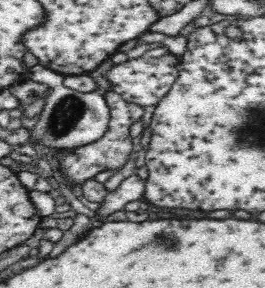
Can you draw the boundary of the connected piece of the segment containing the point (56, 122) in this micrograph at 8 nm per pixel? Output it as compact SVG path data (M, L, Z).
M42 64L28 68L26 78L36 80L36 82L44 82L52 88L52 94L46 100L46 106L40 114L40 122L38 122L36 132L32 136L34 140L44 142L46 146L50 146L54 150L70 150L70 148L92 144L94 140L100 140L106 134L108 122L110 122L110 108L104 100L104 90L84 92L84 90L68 88L68 86L64 86L62 74L50 70Z

